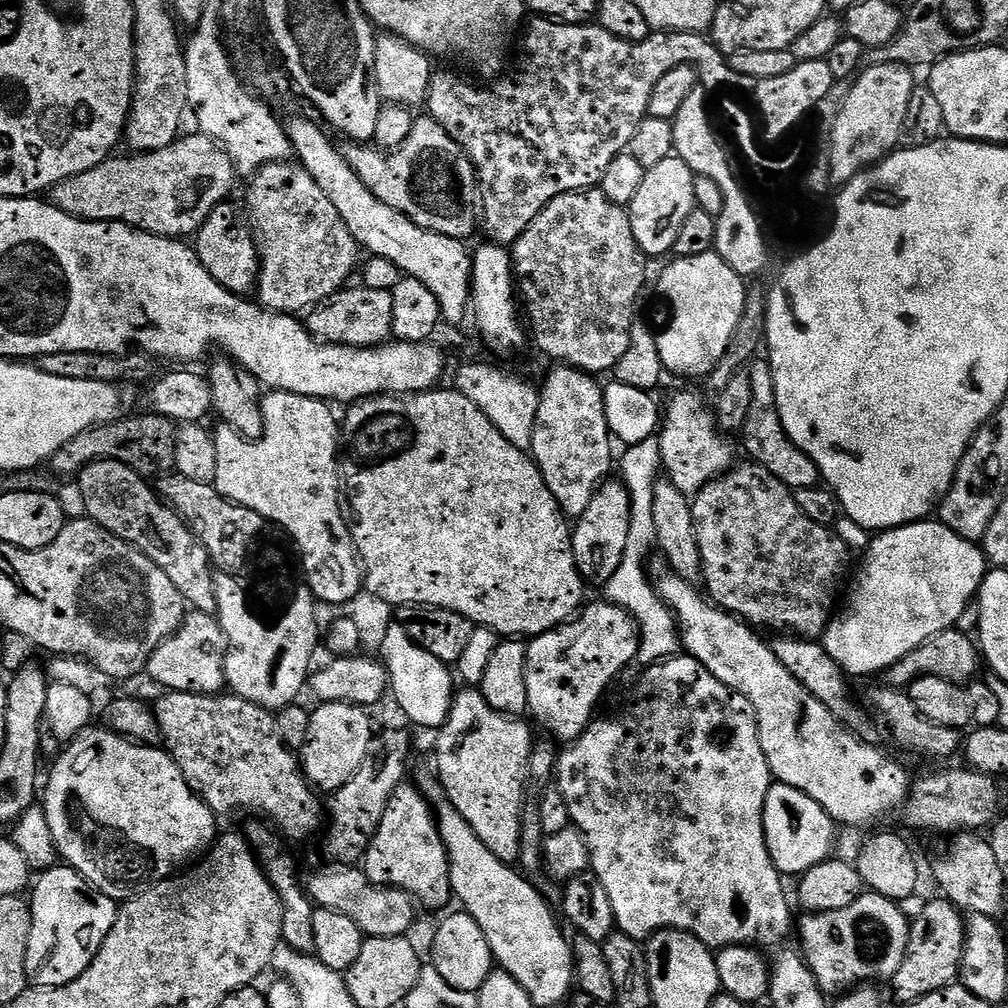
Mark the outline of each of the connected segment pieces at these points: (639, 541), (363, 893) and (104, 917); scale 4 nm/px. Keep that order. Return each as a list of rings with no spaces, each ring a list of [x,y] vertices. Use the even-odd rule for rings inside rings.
[[[653,438],[637,444],[627,445],[623,449],[624,457],[619,457],[618,472],[622,483],[628,487],[632,495],[632,521],[630,522],[630,538],[626,538],[626,554],[622,566],[618,566],[611,578],[603,585],[607,603],[617,604],[634,617],[640,625],[641,647],[639,663],[651,666],[663,662],[679,653],[682,640],[678,635],[678,621],[671,608],[660,596],[657,585],[648,581],[648,572],[644,569],[644,559],[657,547],[656,526],[654,524],[654,492],[656,482],[662,476],[662,461],[660,459],[660,441]]]
[[[333,863],[332,868],[324,868],[316,872],[306,884],[306,891],[319,907],[329,908],[338,914],[346,914],[346,918],[354,918],[358,926],[363,930],[365,937],[369,936],[403,936],[411,933],[412,923],[416,920],[417,901],[409,892],[403,892],[401,888],[385,888],[375,884],[364,872],[363,867],[349,866],[347,864]]]
[[[53,866],[39,873],[40,881],[35,881],[31,889],[30,907],[32,910],[32,925],[30,926],[30,946],[26,952],[26,974],[29,985],[38,986],[66,986],[74,982],[94,962],[102,942],[106,942],[106,934],[116,921],[118,911],[117,901],[102,894],[97,888],[92,887],[90,881],[73,868],[67,866]]]

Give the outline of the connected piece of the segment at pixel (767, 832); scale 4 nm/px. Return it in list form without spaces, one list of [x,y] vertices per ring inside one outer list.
[[[776,782],[768,791],[764,807],[764,837],[776,868],[785,877],[799,877],[806,870],[818,866],[818,862],[833,855],[832,843],[836,840],[834,822],[802,790]]]

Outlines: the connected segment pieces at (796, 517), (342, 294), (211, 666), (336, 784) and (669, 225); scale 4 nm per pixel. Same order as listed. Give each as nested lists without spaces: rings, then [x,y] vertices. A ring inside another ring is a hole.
[[[755,462],[747,463],[737,463],[735,467],[725,472],[723,476],[719,476],[717,480],[711,480],[702,491],[695,493],[692,500],[692,513],[694,514],[698,544],[700,546],[702,576],[705,576],[708,582],[707,593],[724,611],[740,617],[741,620],[749,625],[759,626],[761,629],[784,628],[780,630],[788,634],[795,634],[801,638],[819,637],[833,620],[834,613],[842,600],[840,591],[845,591],[846,585],[850,580],[850,574],[848,578],[848,567],[852,564],[852,556],[848,553],[848,544],[838,533],[832,532],[836,530],[833,530],[829,525],[819,524],[814,518],[805,514],[802,506],[796,501],[796,492],[789,488],[788,485],[783,484],[769,468],[765,468],[764,465]]]
[[[345,286],[329,300],[317,304],[307,313],[306,327],[317,340],[326,344],[345,344],[355,348],[374,348],[393,339],[394,298],[386,290],[374,290],[363,286]]]
[[[192,610],[185,615],[180,629],[173,636],[162,641],[158,650],[154,650],[146,672],[161,684],[161,689],[170,692],[203,692],[205,696],[215,696],[223,693],[226,688],[226,666],[224,665],[226,657],[228,657],[228,639],[219,619],[213,613]]]
[[[330,702],[317,703],[315,707],[308,713],[310,731],[306,734],[304,747],[299,749],[298,758],[313,789],[335,794],[339,788],[346,786],[346,782],[350,782],[350,778],[354,778],[354,774],[358,774],[366,762],[374,739],[372,720],[358,704]]]
[[[675,154],[666,158],[666,162],[658,162],[658,166],[645,171],[634,202],[627,205],[628,216],[634,226],[634,238],[638,238],[638,246],[644,251],[645,257],[664,256],[675,249],[686,218],[690,218],[690,214],[698,207],[696,178],[697,173],[693,172],[690,165]]]

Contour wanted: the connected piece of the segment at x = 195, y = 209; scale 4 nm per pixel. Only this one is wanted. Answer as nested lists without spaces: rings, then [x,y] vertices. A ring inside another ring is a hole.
[[[181,135],[170,146],[162,150],[145,152],[143,154],[113,155],[111,158],[78,174],[51,189],[50,200],[57,208],[66,214],[76,216],[80,220],[106,220],[114,224],[128,224],[140,232],[149,232],[155,236],[170,236],[173,238],[195,237],[207,216],[219,204],[227,201],[232,195],[232,183],[238,179],[236,164],[230,153],[221,150],[221,144],[210,136]]]

